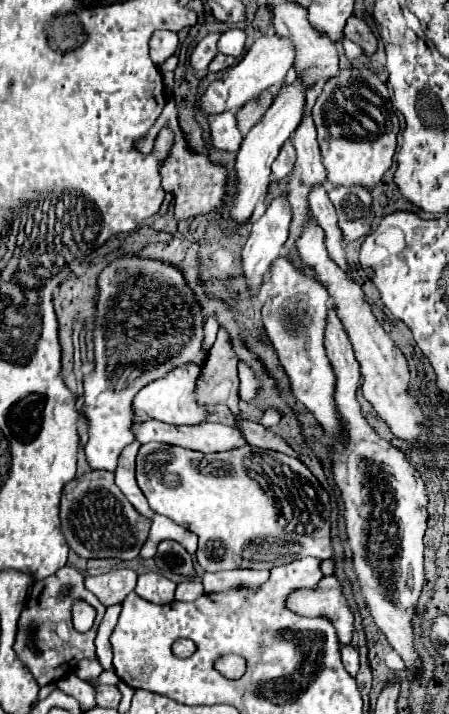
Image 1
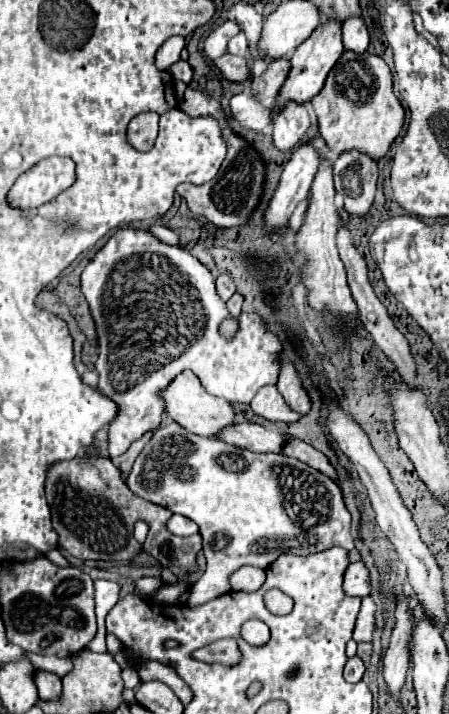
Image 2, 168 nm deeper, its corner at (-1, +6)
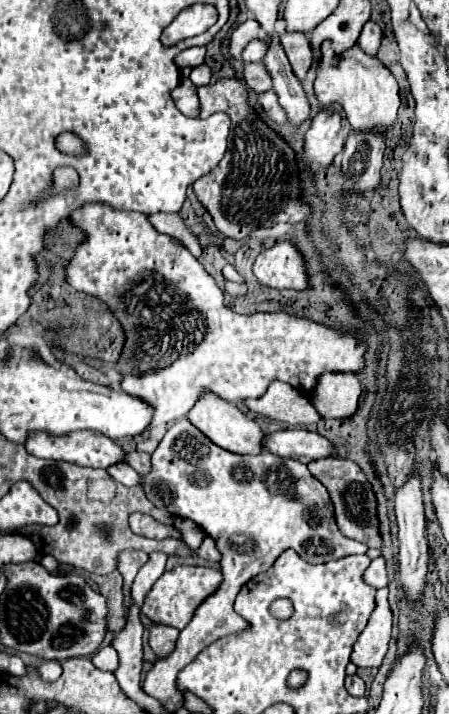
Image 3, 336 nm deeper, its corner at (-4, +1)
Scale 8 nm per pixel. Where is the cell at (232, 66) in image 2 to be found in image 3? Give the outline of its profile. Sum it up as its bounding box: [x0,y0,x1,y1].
[243,63,271,93]

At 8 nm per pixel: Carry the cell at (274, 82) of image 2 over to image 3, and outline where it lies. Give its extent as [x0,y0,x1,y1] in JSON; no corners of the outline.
[281,35,313,79]

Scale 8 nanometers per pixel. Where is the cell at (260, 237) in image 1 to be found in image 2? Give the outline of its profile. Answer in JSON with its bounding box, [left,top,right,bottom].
[266,140,322,232]

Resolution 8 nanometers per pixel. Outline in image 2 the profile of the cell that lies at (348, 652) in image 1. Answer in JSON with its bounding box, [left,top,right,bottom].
[344,656,364,684]

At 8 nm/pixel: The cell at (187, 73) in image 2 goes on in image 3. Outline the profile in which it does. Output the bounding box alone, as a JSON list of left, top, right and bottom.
[189,65,211,87]

